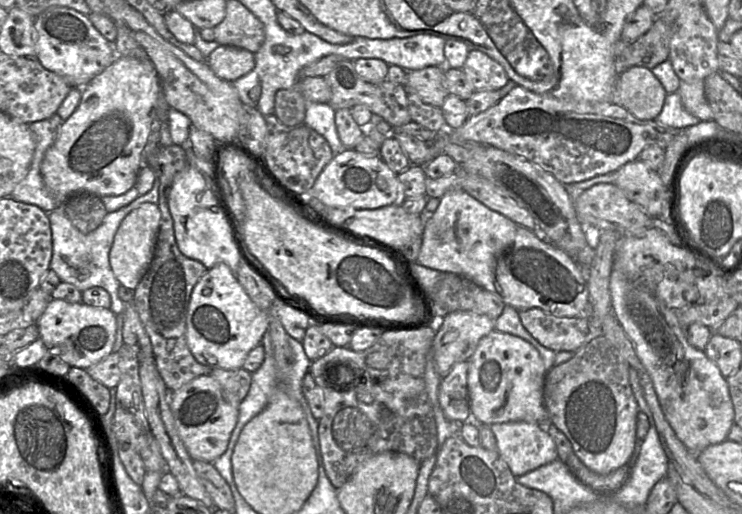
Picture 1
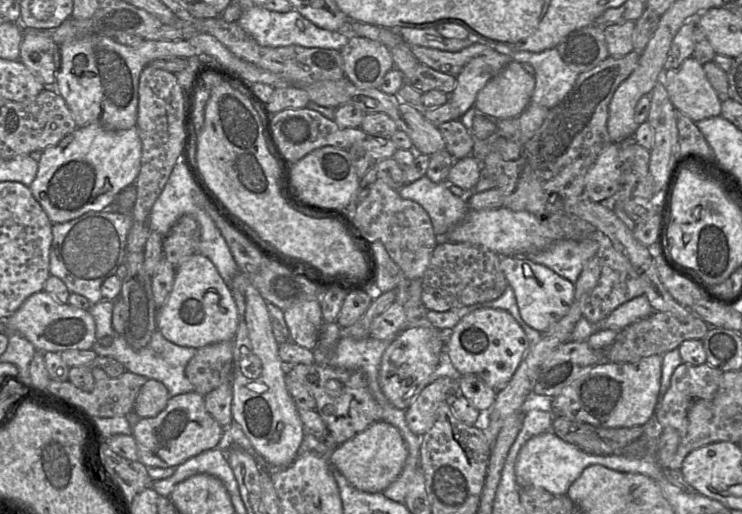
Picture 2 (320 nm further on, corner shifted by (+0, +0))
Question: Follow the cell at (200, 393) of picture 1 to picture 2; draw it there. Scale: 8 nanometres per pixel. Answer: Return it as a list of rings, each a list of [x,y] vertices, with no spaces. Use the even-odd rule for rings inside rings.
[[[191,391],[172,396],[166,407],[155,417],[141,418],[133,426],[132,436],[138,449],[138,461],[146,467],[177,467],[187,459],[194,457],[203,451],[214,449],[223,436],[222,427],[206,410],[204,396],[196,391]]]

